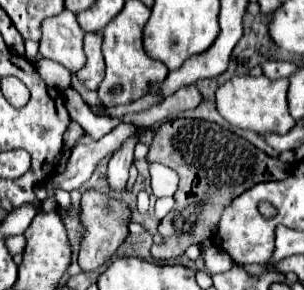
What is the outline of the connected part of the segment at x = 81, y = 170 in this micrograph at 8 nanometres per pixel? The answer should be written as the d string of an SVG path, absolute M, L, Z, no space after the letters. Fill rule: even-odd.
M131 124L117 126L113 132L109 132L109 136L103 136L101 140L93 140L89 134L85 134L73 146L71 156L67 160L67 170L63 174L55 176L53 184L67 192L79 188L83 182L89 180L89 176L95 170L95 166L99 164L99 160L105 158L107 154L117 152L119 146L125 142L125 138L129 138L129 134L133 134Z

